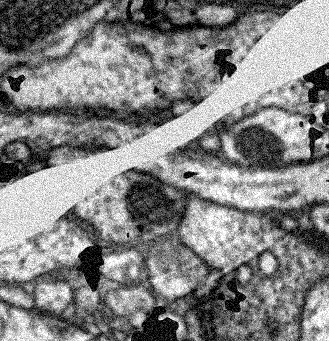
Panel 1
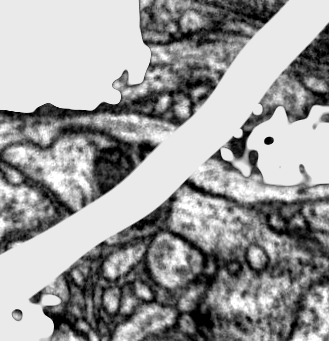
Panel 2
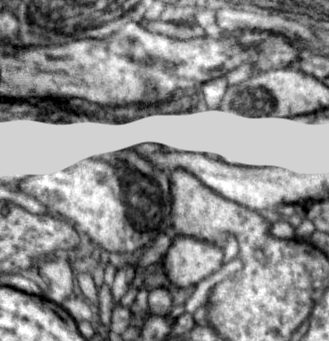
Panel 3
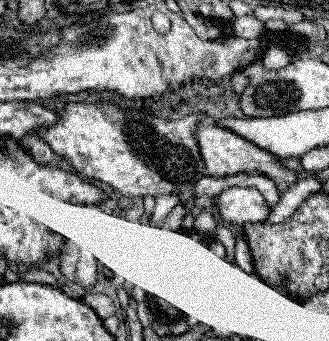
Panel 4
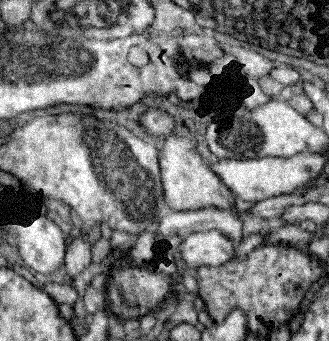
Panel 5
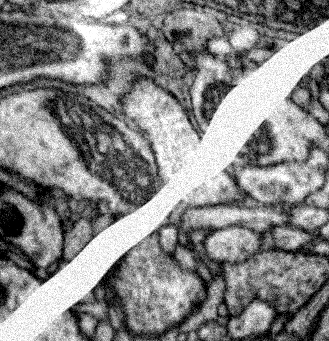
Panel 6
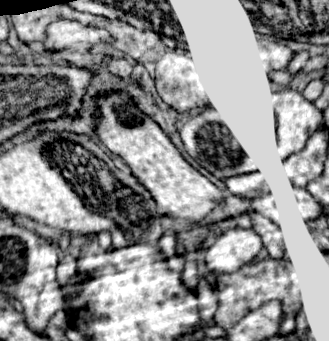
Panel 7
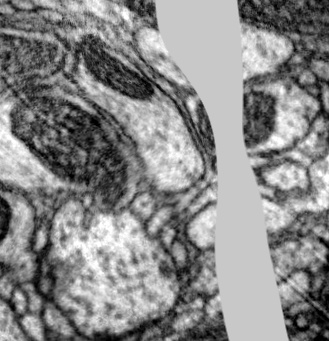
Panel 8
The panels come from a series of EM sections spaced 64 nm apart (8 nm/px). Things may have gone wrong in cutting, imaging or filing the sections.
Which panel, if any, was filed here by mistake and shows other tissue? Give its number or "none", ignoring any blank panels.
none

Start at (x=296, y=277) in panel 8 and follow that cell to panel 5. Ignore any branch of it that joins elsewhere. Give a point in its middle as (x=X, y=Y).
(x=234, y=331)

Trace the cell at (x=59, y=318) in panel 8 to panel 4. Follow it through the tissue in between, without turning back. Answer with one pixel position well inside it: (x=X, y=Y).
(x=103, y=306)

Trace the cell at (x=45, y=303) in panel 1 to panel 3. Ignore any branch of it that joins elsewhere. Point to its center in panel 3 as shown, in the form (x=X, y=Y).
(x=57, y=274)

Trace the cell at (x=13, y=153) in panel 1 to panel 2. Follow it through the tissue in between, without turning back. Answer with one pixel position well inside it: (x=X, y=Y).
(x=91, y=174)

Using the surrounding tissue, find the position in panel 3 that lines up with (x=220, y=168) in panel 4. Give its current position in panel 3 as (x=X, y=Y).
(x=185, y=214)

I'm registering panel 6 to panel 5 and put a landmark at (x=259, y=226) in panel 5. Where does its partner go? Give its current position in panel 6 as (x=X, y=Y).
(x=280, y=231)

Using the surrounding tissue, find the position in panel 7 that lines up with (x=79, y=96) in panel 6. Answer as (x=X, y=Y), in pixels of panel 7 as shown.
(x=76, y=141)

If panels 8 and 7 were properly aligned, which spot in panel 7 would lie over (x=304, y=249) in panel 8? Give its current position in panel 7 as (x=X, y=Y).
(x=279, y=274)

